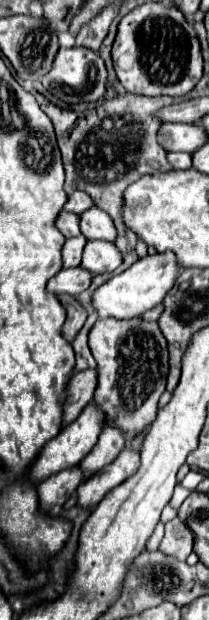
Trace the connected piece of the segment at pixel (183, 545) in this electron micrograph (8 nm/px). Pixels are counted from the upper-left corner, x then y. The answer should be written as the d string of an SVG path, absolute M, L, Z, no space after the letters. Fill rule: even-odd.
M174 518L166 524L166 534L162 538L160 552L164 552L166 556L174 556L182 562L186 562L186 558L192 554L192 532L180 518Z

